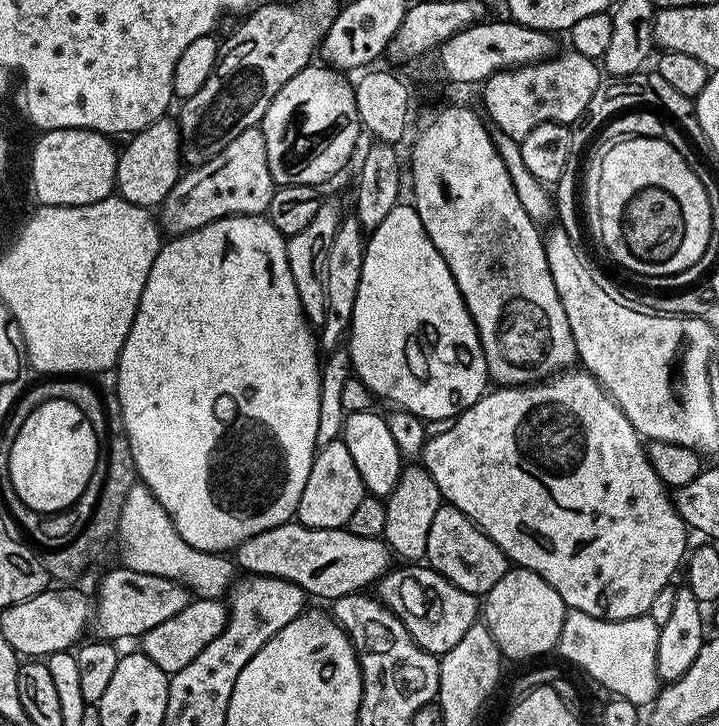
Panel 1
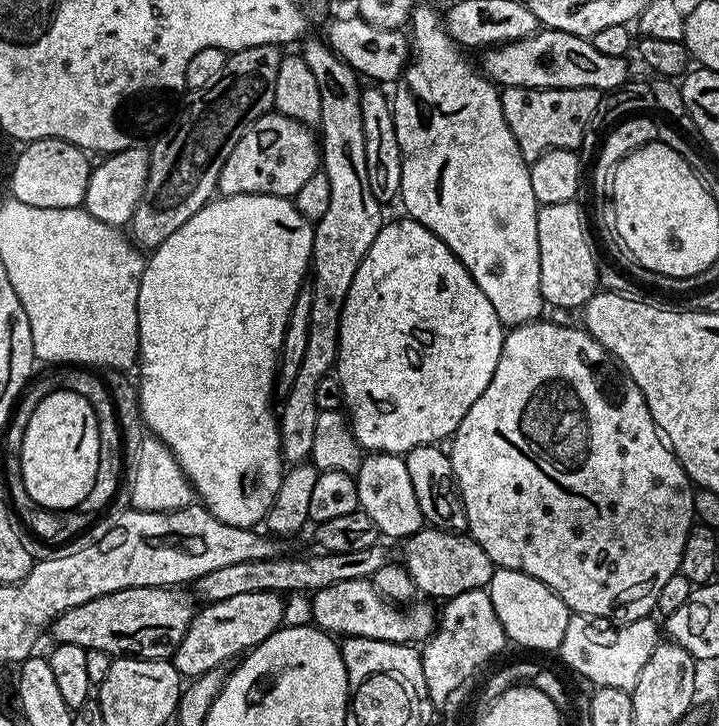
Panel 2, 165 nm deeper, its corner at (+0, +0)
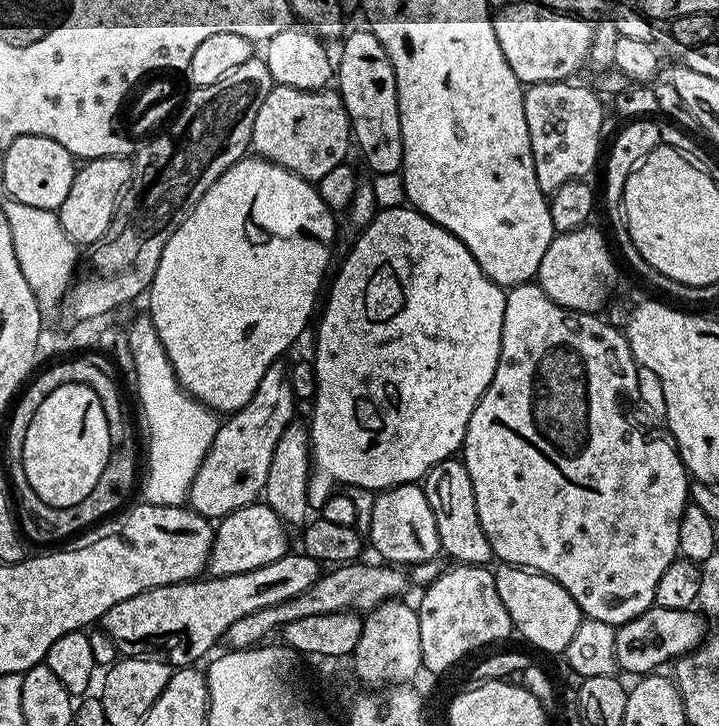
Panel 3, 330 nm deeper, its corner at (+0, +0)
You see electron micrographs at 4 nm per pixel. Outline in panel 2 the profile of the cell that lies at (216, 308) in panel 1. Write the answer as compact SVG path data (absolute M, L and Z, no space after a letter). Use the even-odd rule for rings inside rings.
M234 194L233 196L217 195L194 214L194 218L186 218L166 242L151 249L140 276L138 286L138 334L140 335L140 354L138 357L138 387L140 390L140 409L145 429L157 440L168 447L174 458L180 463L184 477L192 484L192 491L202 499L203 507L214 514L222 522L239 528L252 528L265 519L274 506L274 498L284 481L286 461L280 449L280 422L277 413L272 412L272 387L278 384L278 365L280 363L280 347L286 334L288 319L292 313L294 302L300 289L305 287L306 277L312 262L313 221L305 218L295 203L286 196L270 194Z

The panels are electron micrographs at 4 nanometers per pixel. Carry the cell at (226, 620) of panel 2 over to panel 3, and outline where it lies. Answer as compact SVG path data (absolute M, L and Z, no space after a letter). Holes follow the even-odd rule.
M353 562L341 564L325 571L320 580L310 586L298 598L290 598L278 606L270 606L266 610L258 610L254 614L246 614L246 618L238 618L234 626L230 626L226 637L226 644L229 649L239 650L241 648L255 648L272 631L283 629L284 625L290 622L298 622L298 618L310 618L310 614L334 614L335 612L355 612L367 614L373 612L380 604L387 600L394 600L403 597L404 591L410 588L410 580L404 576L399 567L389 566L384 562L376 564L364 564L365 562Z

